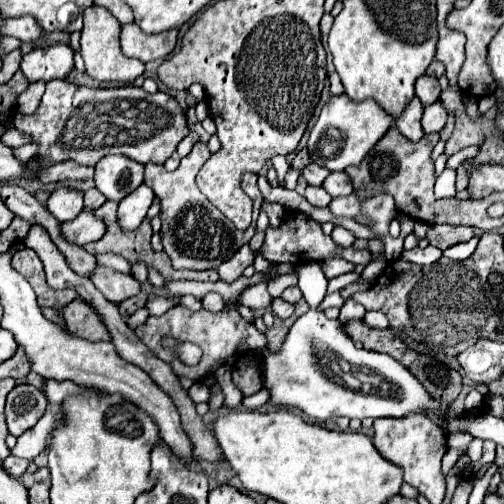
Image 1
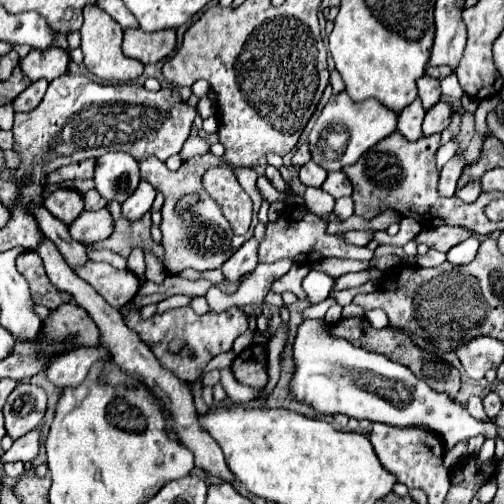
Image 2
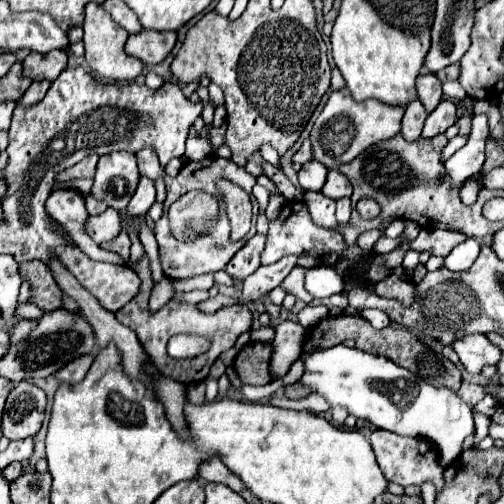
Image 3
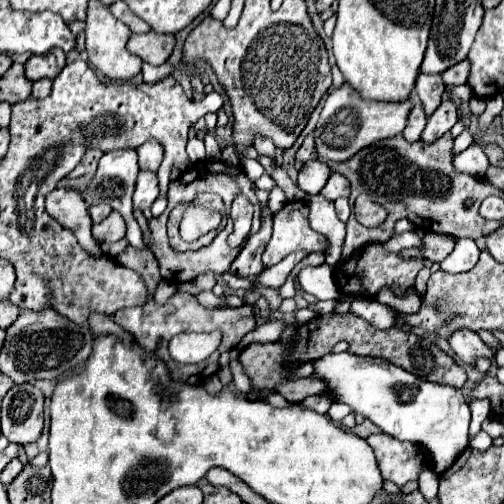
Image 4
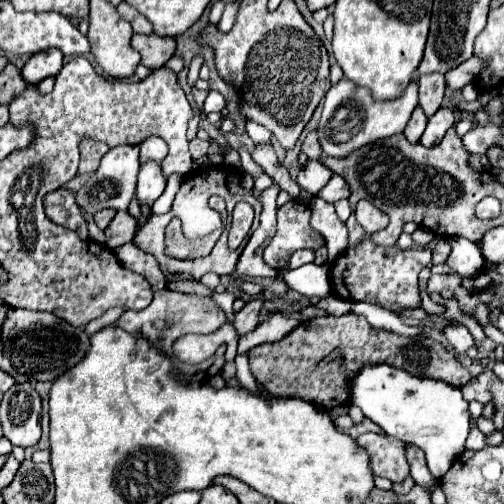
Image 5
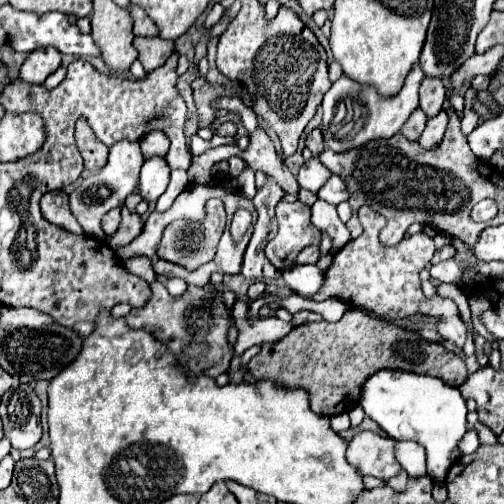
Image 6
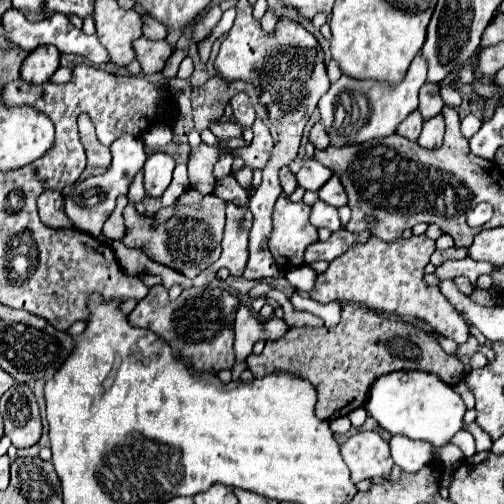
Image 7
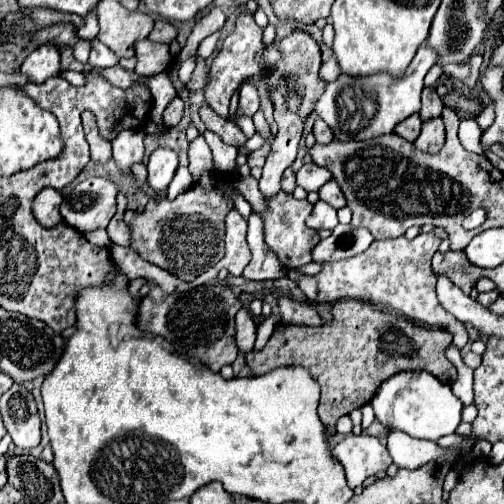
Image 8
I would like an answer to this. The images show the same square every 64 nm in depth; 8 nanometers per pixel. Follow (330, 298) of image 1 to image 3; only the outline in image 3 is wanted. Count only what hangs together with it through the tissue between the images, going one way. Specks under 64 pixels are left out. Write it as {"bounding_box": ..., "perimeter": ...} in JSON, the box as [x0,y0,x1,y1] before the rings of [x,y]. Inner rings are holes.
{"bounding_box":[299,305,328,327],"perimeter":[[[306,305],[299,313],[299,323],[304,327],[313,326],[316,322],[320,322],[322,318],[326,318],[328,315],[328,309],[324,305],[311,306]]]}

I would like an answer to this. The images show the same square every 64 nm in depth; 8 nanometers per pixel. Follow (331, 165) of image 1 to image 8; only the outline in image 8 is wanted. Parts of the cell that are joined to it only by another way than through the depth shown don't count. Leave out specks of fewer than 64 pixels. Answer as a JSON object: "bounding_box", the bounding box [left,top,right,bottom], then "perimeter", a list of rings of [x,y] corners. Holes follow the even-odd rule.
{"bounding_box":[314,44,438,140],"perimeter":[[[422,44],[400,78],[392,78],[386,72],[374,76],[348,76],[340,74],[334,82],[324,86],[324,92],[316,100],[314,112],[334,130],[336,140],[368,140],[372,136],[390,134],[396,124],[420,110],[420,92],[424,88],[424,76],[438,62],[436,50]]]}

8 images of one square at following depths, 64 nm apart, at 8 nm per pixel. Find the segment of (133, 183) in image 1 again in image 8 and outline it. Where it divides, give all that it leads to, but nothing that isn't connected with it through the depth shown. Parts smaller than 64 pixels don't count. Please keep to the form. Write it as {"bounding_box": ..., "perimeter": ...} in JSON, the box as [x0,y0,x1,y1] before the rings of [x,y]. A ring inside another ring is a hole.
{"bounding_box":[60,128,144,232],"perimeter":[[[138,128],[132,130],[122,130],[114,140],[112,140],[112,148],[114,148],[114,160],[118,164],[120,170],[130,170],[130,166],[134,162],[142,162],[144,156],[144,132]],[[92,178],[76,184],[60,204],[64,222],[78,232],[106,228],[116,214],[118,186],[104,178]]]}

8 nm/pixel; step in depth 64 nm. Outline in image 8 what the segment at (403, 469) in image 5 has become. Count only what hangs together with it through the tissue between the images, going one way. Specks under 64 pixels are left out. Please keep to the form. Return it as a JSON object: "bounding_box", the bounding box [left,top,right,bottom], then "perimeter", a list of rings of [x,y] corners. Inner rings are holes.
{"bounding_box":[332,434,392,490],"perimeter":[[[364,434],[346,436],[332,448],[332,458],[344,468],[346,482],[352,490],[360,486],[368,476],[384,472],[392,464],[386,446],[380,444],[374,436]]]}

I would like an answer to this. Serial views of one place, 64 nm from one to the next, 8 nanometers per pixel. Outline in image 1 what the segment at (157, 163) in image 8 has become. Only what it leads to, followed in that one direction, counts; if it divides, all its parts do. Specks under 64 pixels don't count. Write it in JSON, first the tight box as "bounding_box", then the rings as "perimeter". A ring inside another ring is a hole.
{"bounding_box":[118,184,154,230],"perimeter":[[[140,184],[132,194],[128,194],[124,200],[120,200],[120,206],[118,206],[120,226],[128,228],[128,230],[136,228],[146,218],[146,212],[148,212],[152,200],[154,200],[154,192],[146,184]]]}

